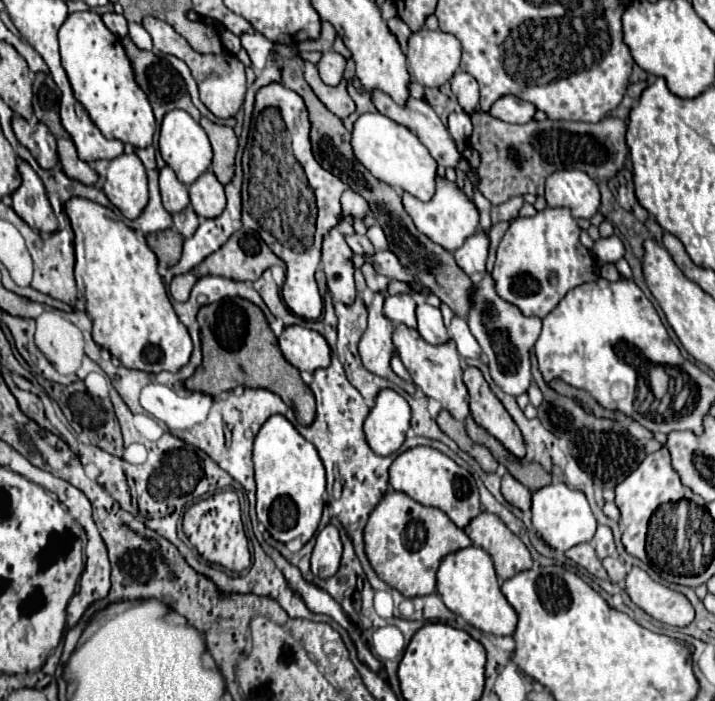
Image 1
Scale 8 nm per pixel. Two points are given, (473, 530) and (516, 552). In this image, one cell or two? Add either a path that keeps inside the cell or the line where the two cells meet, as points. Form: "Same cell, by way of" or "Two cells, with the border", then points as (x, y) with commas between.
Same cell, by way of (499, 539)

